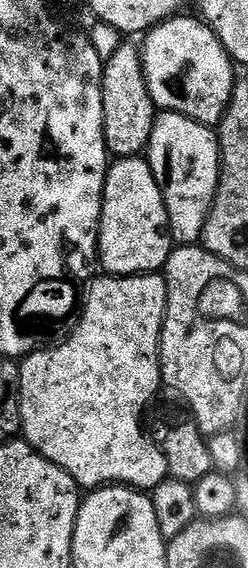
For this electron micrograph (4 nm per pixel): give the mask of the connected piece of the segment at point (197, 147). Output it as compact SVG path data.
M162 111L153 122L147 161L166 204L172 243L196 245L205 229L209 207L217 193L217 179L221 176L221 147L217 145L217 132L210 125L195 122L178 112Z

